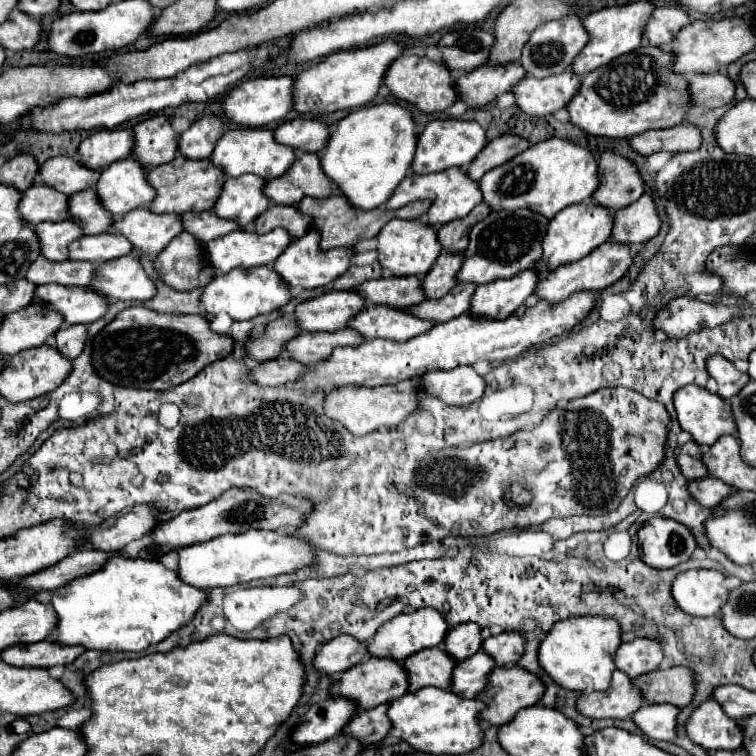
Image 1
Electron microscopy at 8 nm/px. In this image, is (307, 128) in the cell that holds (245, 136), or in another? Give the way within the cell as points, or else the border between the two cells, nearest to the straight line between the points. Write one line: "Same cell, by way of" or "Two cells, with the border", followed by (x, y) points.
Two cells, with the border (272, 127), (274, 137), (280, 143), (282, 143), (282, 145), (289, 145), (290, 147), (297, 149), (298, 153)

